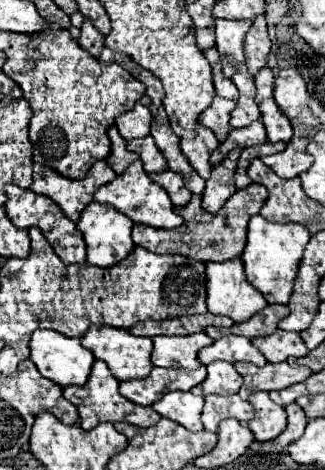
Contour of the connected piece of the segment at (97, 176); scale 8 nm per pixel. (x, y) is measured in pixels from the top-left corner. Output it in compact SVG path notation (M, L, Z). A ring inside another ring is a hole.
M98 161L84 179L68 179L58 171L40 163L34 163L32 177L34 183L30 189L34 193L50 197L56 205L60 205L60 209L66 213L68 219L78 221L82 209L88 203L92 203L96 189L110 183L118 175L108 167L106 161Z

